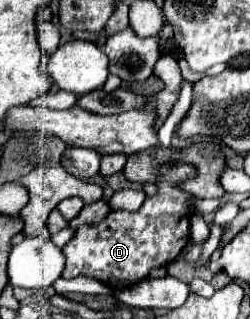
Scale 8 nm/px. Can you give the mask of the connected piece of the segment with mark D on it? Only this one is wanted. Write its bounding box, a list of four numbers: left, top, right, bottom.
[63,164,195,290]

